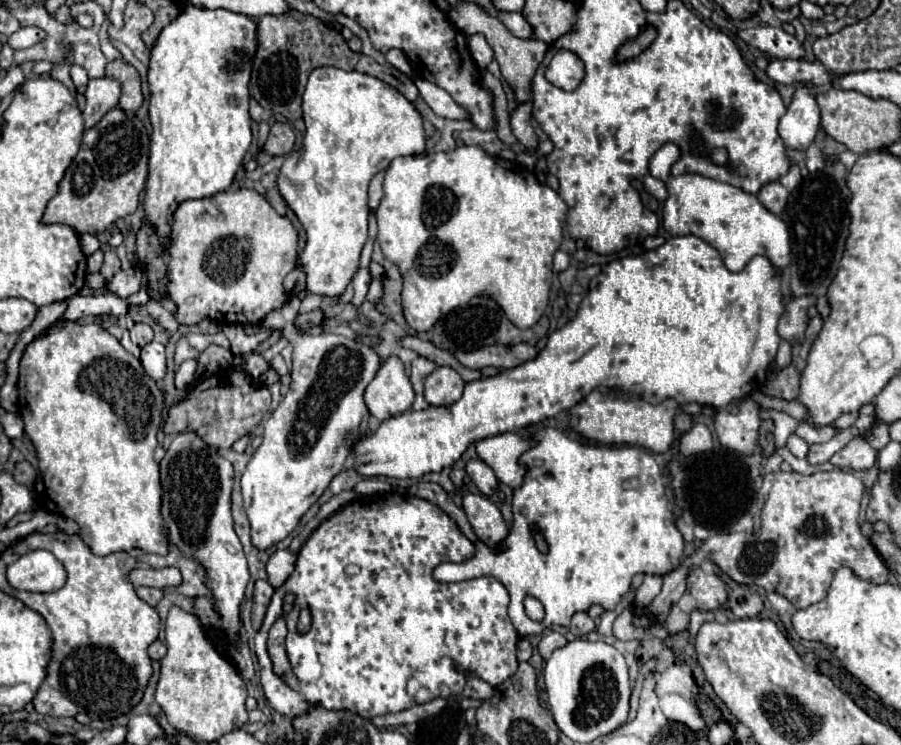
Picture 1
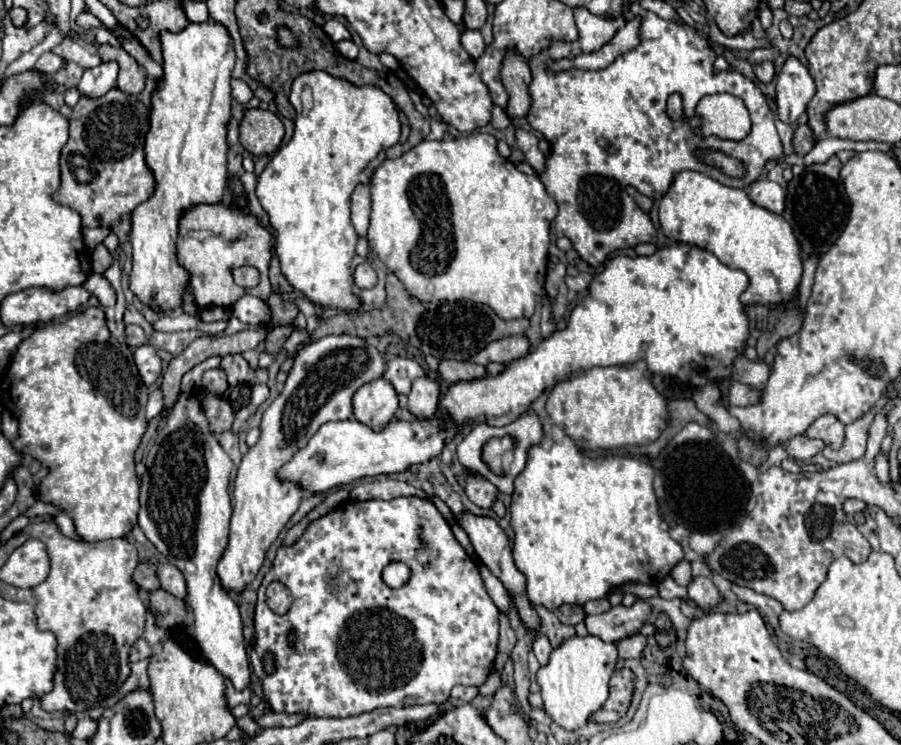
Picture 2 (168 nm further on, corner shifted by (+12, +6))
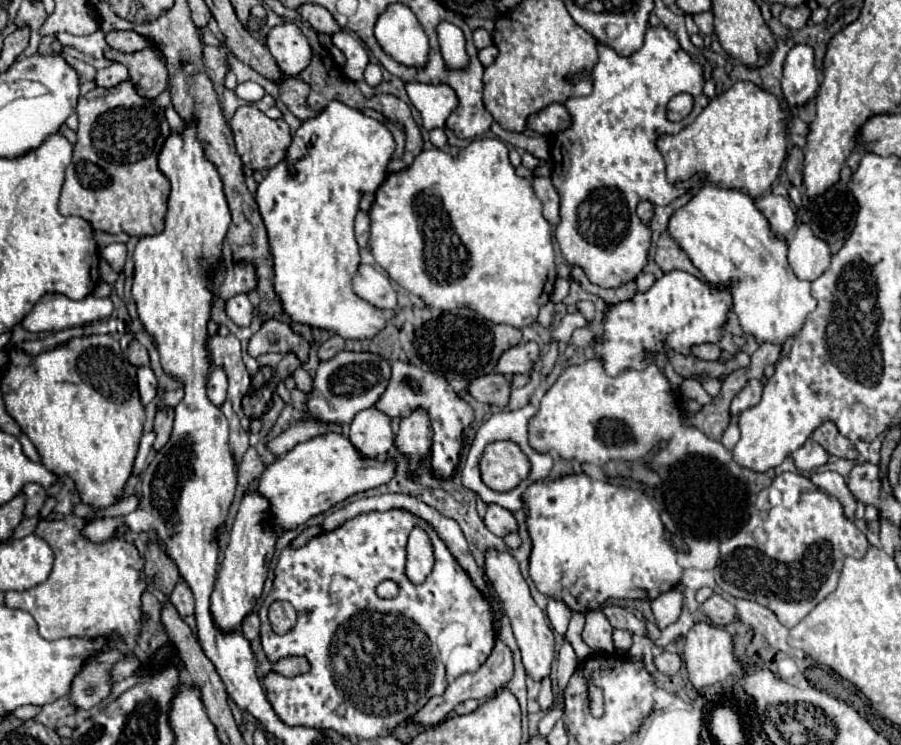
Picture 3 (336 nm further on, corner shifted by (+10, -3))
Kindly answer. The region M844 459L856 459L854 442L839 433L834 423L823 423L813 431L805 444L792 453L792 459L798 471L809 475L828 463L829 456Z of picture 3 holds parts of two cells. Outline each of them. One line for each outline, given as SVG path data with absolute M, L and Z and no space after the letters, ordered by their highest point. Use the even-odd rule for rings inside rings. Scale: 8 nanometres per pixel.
M829 421L823 423L823 425L820 425L820 427L813 431L810 439L819 443L831 456L835 455L838 458L844 459L857 458L854 442L841 435L834 423Z
M810 438L805 441L805 444L801 448L792 453L795 467L805 475L814 473L827 464L829 456L830 454L819 443Z

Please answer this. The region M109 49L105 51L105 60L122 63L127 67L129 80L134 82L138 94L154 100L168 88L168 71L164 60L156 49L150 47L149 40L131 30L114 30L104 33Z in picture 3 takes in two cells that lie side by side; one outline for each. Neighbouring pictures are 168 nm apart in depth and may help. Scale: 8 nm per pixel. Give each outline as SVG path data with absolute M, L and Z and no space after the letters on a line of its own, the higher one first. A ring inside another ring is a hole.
M114 30L104 33L110 48L120 53L135 53L150 46L149 40L131 30Z
M150 46L135 53L120 53L109 48L105 51L105 60L125 65L129 80L134 82L142 97L154 100L168 88L166 64L158 51Z

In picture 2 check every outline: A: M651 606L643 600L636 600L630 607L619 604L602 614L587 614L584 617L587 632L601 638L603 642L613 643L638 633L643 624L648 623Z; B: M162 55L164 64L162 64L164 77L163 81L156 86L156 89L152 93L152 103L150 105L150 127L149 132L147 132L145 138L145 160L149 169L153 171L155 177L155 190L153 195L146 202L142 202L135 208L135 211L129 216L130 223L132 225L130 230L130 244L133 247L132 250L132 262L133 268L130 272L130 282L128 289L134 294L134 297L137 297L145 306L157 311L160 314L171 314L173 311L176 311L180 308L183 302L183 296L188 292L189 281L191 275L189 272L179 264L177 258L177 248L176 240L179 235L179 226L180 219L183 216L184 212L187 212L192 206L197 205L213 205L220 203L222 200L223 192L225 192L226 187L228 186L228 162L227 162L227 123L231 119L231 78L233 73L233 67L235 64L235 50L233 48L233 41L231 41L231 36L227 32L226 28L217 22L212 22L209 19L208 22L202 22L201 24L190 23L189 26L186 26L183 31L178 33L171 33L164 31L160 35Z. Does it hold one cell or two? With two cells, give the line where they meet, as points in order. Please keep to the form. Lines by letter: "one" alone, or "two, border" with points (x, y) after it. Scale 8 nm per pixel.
A: one
B: one

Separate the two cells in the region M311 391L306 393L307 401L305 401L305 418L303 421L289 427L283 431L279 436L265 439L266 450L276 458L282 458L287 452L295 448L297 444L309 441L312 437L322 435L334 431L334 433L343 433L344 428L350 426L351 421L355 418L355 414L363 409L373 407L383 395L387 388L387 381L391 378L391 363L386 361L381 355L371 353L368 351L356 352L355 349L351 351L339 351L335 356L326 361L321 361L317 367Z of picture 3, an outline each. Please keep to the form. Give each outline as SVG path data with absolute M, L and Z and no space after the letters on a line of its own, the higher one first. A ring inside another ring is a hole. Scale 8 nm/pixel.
M353 349L351 351L339 351L331 359L321 361L316 371L315 377L312 378L311 391L306 393L307 401L305 401L304 420L320 421L321 423L335 424L347 428L355 418L355 414L377 404L377 401L379 401L387 388L388 379L391 378L391 363L376 353L368 351L356 352Z
M303 420L283 431L279 436L265 439L266 450L276 458L282 458L287 452L295 448L297 444L309 441L312 437L322 433L343 433L344 427L340 425L329 425L320 421Z

